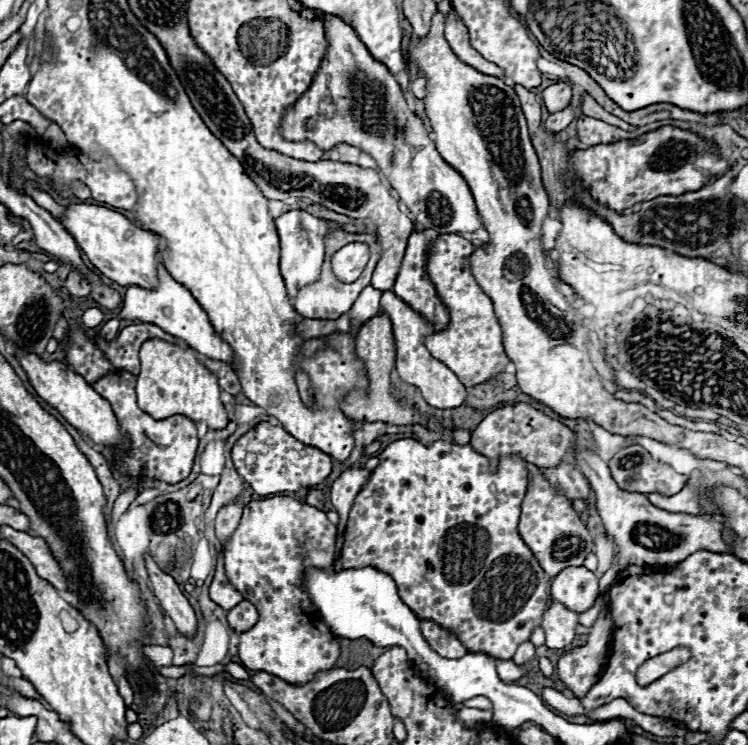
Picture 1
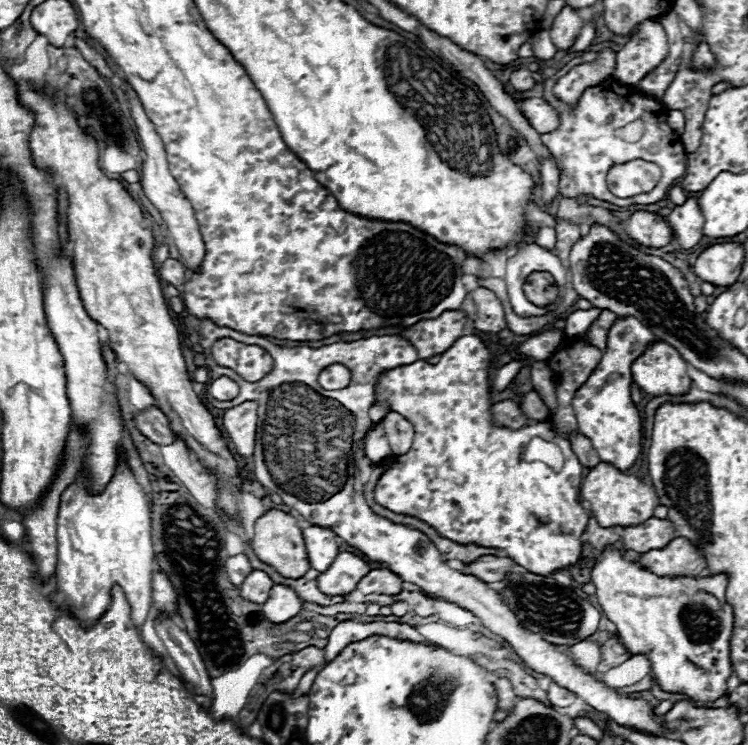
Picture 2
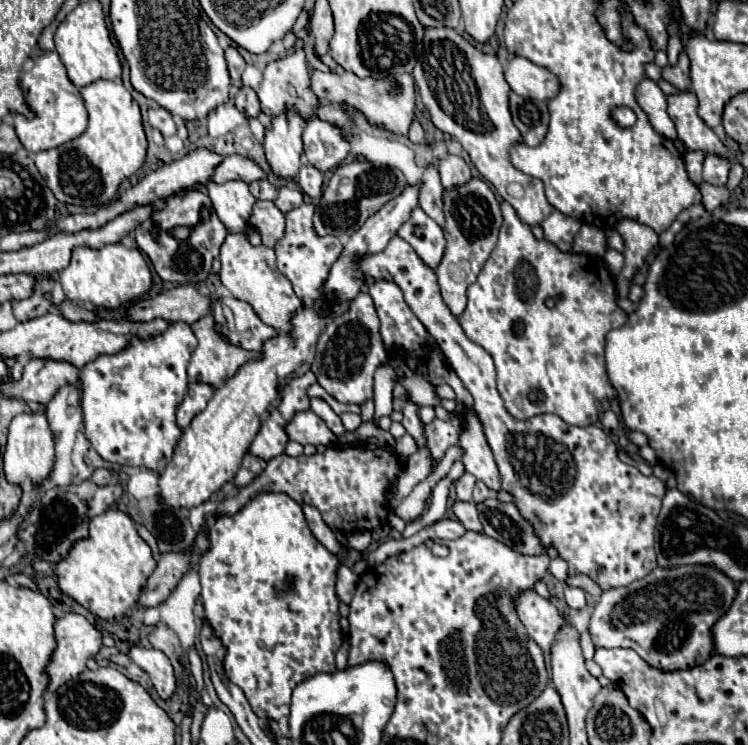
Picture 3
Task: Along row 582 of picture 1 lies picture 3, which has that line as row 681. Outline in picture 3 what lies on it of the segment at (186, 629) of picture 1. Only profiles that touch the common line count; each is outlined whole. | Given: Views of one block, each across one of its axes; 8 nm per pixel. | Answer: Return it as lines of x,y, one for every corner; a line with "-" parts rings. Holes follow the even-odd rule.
132,646
130,658
150,676
150,680
162,700
168,700
174,694
176,676
174,676
174,668
164,652
154,650
154,648
144,648
144,646

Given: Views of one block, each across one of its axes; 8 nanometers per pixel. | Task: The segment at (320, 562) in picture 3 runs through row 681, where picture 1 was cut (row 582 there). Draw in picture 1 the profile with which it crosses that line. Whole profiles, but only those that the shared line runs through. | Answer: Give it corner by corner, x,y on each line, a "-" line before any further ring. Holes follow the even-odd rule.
292,496
252,500
244,506
242,520
222,552
228,580
258,610
258,622
240,634
238,656
246,668
276,674
292,686
304,686
318,672
336,666
340,642
312,606
302,582
308,568
332,568
334,538
336,526
326,514

